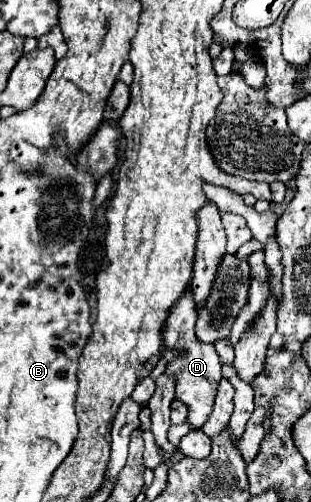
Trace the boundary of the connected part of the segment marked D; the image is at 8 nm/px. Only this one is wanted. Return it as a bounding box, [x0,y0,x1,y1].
[162,287,220,429]

